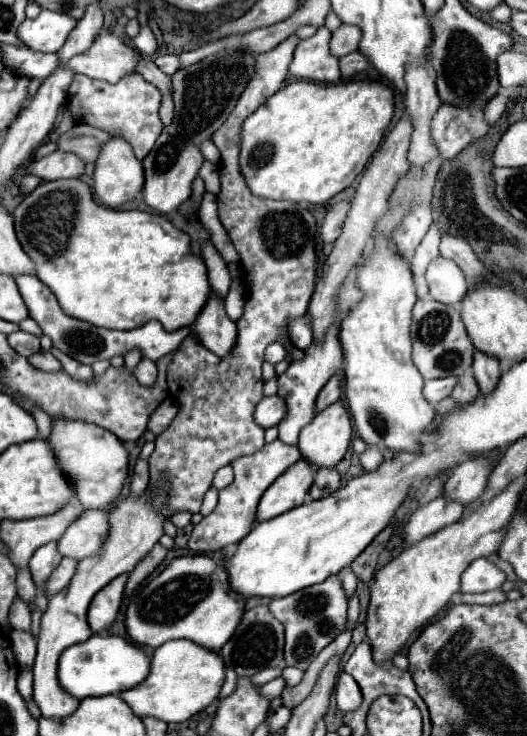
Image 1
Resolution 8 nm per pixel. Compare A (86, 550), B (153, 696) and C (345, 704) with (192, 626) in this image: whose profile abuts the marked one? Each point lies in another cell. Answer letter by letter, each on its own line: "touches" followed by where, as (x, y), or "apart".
A: apart
B: touches (188, 639)
C: apart

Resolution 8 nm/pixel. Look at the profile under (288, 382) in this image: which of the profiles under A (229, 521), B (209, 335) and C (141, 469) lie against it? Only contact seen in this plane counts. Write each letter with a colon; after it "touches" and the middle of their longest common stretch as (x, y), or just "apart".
A: touches (286, 443)
B: apart
C: apart

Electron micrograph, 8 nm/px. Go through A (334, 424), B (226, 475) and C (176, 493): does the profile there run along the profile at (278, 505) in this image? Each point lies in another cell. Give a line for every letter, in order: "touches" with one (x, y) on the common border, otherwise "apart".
A: touches (308, 461)
B: apart
C: apart

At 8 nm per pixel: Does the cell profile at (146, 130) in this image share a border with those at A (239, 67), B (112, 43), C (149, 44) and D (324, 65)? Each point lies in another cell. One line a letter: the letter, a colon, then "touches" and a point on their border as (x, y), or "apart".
A: touches (154, 144)
B: touches (105, 80)
C: apart
D: apart

